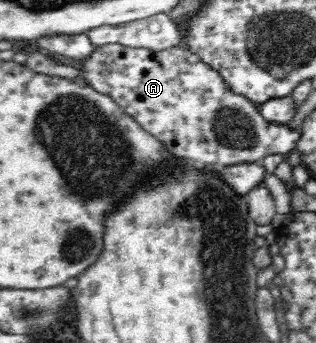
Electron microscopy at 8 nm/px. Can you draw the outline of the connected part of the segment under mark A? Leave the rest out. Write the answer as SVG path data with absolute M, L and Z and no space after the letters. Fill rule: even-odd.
M109 43L98 46L98 50L88 59L79 62L81 68L77 68L73 62L58 63L55 59L43 55L39 49L27 53L26 66L45 75L65 75L69 79L77 75L83 75L99 92L105 93L116 100L127 115L130 115L153 137L163 142L167 149L177 158L185 158L187 161L199 166L231 166L242 163L262 162L267 155L273 153L289 153L295 147L295 141L299 139L299 130L289 128L286 125L269 123L261 119L257 105L245 97L227 91L223 86L221 75L217 71L209 69L209 65L203 63L197 54L189 51L182 43L173 47L162 48L161 51L153 51L149 47L129 47L121 43Z

